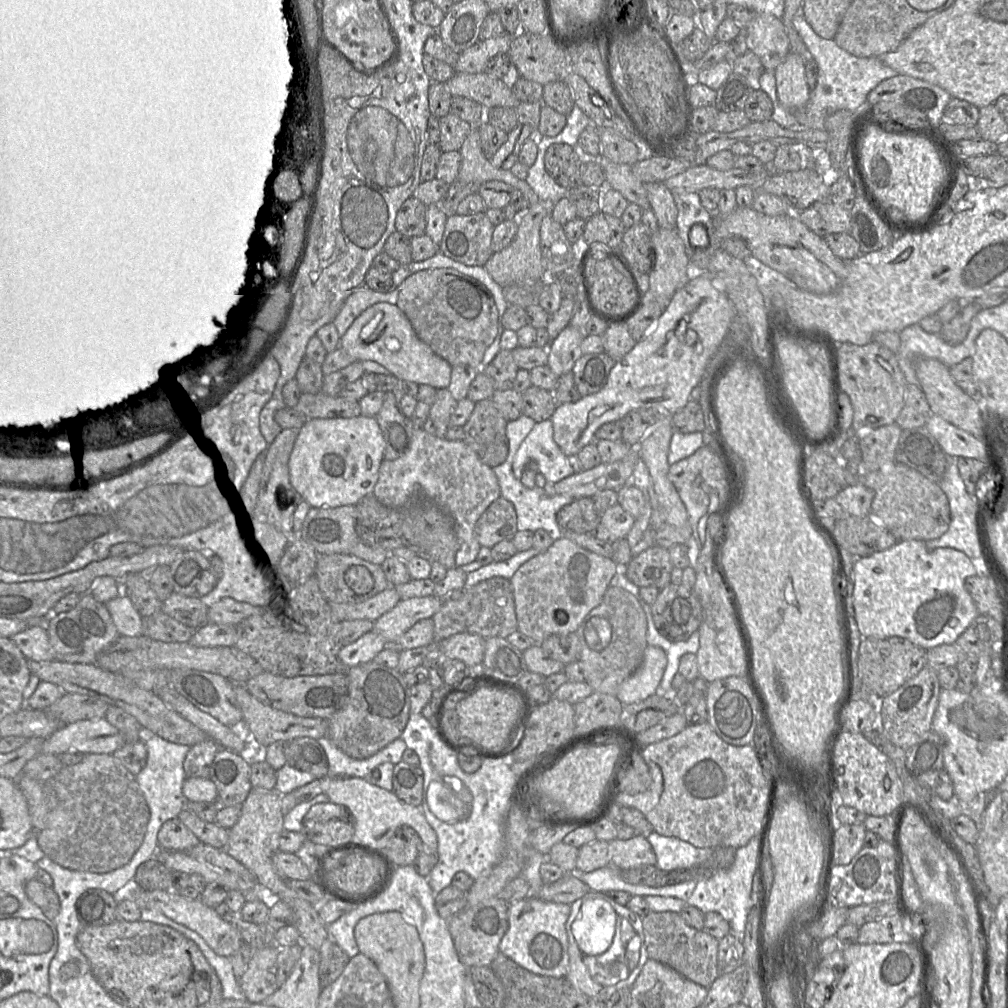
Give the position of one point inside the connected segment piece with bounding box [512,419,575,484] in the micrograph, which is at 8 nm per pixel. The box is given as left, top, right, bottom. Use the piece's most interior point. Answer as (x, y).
(539, 446)

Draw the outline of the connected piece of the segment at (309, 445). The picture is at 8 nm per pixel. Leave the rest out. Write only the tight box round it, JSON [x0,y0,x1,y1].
[290,415,385,507]

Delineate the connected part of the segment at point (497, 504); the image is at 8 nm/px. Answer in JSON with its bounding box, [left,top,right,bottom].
[474,496,517,548]

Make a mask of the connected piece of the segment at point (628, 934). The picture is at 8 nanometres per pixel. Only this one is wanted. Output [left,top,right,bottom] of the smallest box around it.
[583,916,640,987]

